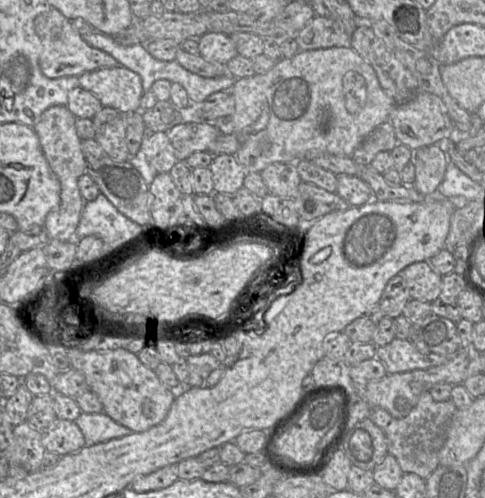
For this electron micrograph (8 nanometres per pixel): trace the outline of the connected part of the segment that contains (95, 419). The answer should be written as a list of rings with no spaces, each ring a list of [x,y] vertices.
[[[82,412],[74,422],[81,430],[86,445],[94,445],[133,433],[104,412]]]

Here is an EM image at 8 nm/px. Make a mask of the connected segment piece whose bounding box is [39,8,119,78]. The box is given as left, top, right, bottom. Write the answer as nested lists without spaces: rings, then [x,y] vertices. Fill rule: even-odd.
[[[52,8],[47,17],[46,33],[41,37],[42,52],[39,57],[41,72],[48,78],[80,76],[85,72],[100,68],[116,67],[118,61],[110,54],[88,44],[59,10]]]

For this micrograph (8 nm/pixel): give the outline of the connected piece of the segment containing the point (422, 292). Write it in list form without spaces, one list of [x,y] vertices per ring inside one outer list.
[[[429,261],[416,262],[399,274],[407,287],[410,299],[432,303],[442,292],[442,276],[436,273]]]

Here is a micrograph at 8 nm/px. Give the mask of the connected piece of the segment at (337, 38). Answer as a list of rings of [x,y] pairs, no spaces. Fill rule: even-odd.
[[[315,16],[296,35],[299,50],[308,51],[349,46],[349,35],[343,24],[330,18]]]

